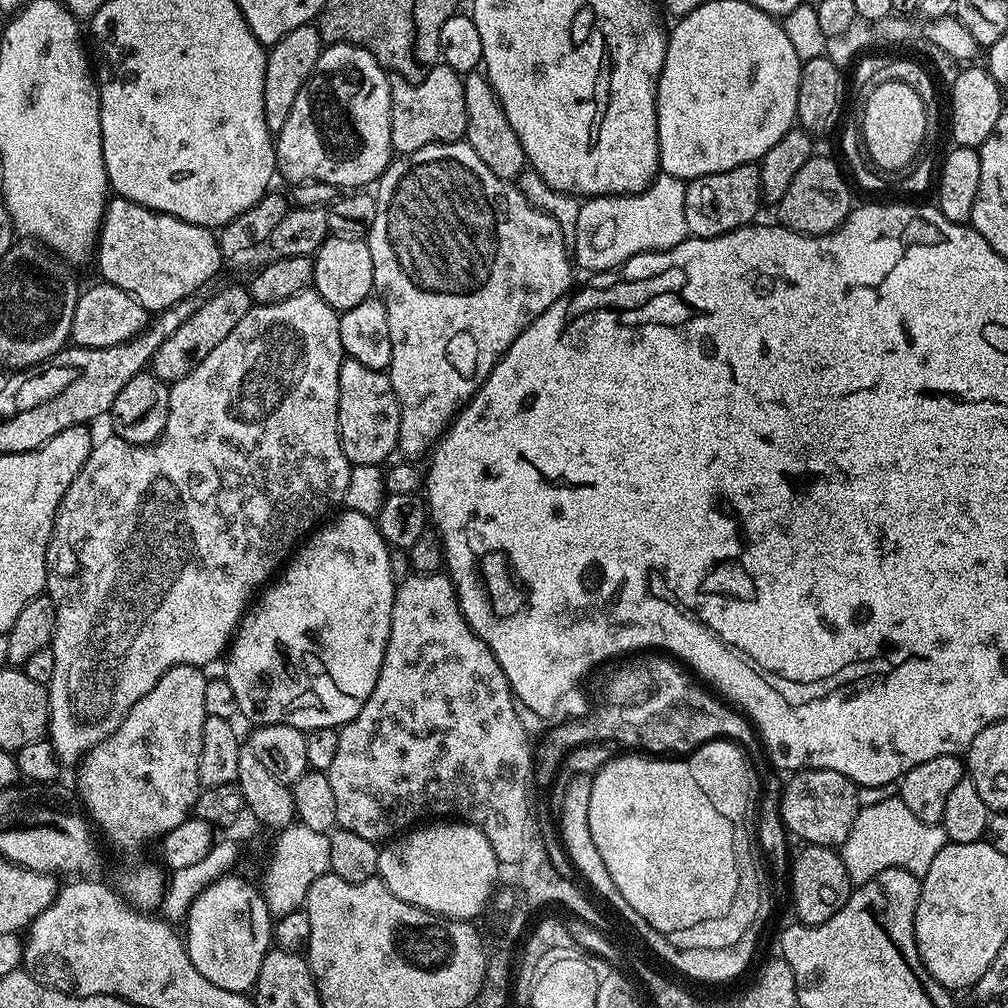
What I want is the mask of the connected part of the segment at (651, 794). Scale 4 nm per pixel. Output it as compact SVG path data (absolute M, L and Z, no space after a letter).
M617 754L596 772L590 790L590 832L610 878L614 878L614 886L622 890L622 898L638 914L648 916L656 928L684 928L684 924L696 924L696 920L717 916L728 908L728 900L736 892L732 853L738 848L738 837L731 822L714 810L713 803L694 782L683 759L643 755Z

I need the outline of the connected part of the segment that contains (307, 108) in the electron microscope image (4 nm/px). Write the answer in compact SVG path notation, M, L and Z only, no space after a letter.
M328 44L321 51L318 62L314 66L312 76L304 83L302 90L298 90L298 98L294 98L294 106L290 110L290 118L286 118L286 126L275 133L274 143L276 145L276 166L279 175L285 176L288 182L299 182L301 180L317 180L333 184L335 188L341 190L364 190L369 186L375 185L380 177L384 175L388 165L394 159L392 151L392 139L390 138L390 122L392 121L392 85L389 73L364 48L359 48L357 44Z

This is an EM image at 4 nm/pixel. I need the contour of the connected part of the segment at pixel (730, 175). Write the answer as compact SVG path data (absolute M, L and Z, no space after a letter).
M756 164L734 166L734 170L722 170L718 174L706 174L697 180L689 180L686 184L686 226L689 233L696 238L714 238L735 228L751 225L762 209L762 178Z

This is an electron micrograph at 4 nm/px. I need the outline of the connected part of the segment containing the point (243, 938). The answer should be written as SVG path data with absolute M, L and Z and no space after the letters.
M225 874L218 882L206 886L194 898L188 911L186 927L186 947L190 962L194 962L194 970L206 978L206 982L214 982L216 988L231 992L251 993L256 987L258 970L262 970L262 958L273 947L274 917L264 901L263 891L252 884L240 884L236 874Z

